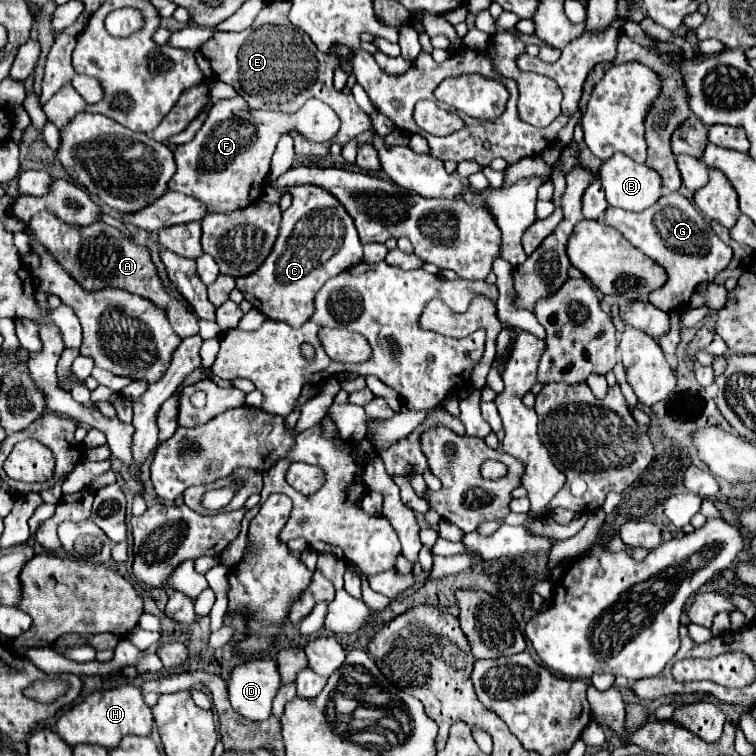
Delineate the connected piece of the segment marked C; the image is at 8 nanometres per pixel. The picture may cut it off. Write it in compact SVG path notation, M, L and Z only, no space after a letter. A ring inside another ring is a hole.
M302 185L290 189L290 193L292 205L282 213L280 233L270 255L254 273L236 279L236 287L266 317L300 327L314 315L314 297L320 287L362 261L362 243L354 221L328 191Z

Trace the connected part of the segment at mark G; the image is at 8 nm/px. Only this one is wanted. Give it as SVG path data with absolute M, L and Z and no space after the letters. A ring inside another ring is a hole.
M680 193L662 195L652 207L630 213L624 209L608 207L604 213L604 223L618 229L626 241L638 247L646 257L658 263L668 279L662 289L656 289L648 295L648 301L666 313L684 309L702 281L712 281L722 269L728 267L732 259L732 249L718 239L718 235L710 229L708 221L698 213L698 209Z

